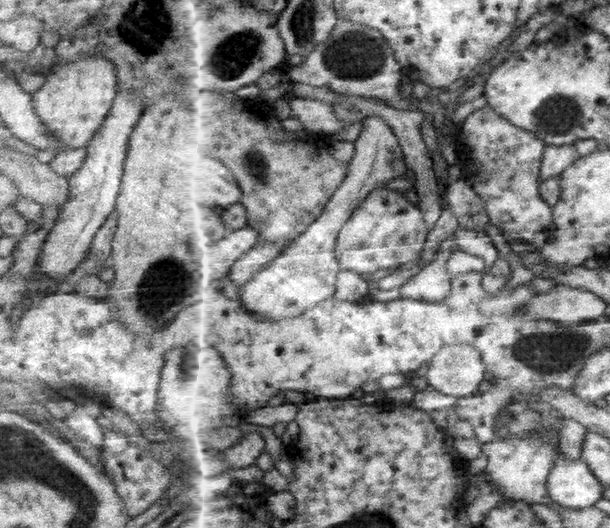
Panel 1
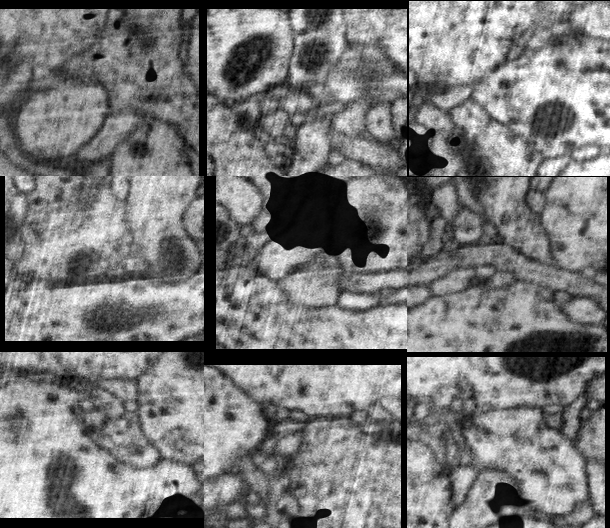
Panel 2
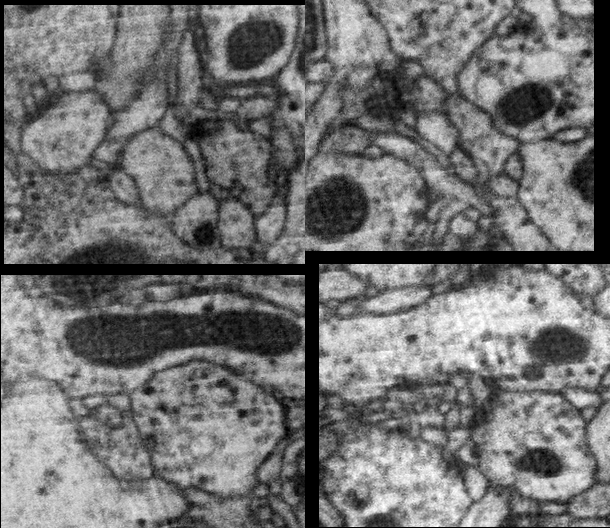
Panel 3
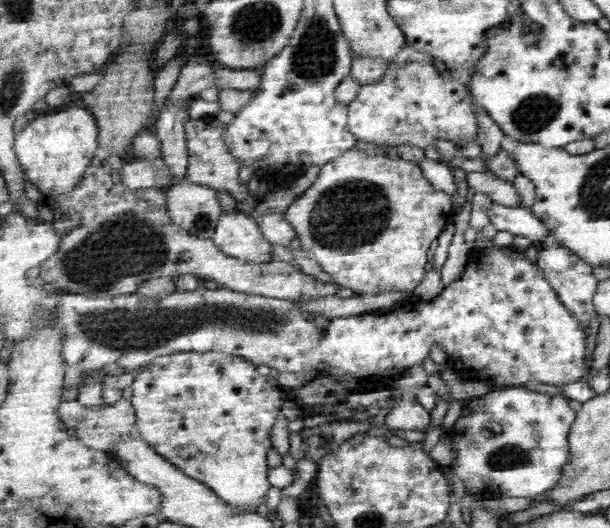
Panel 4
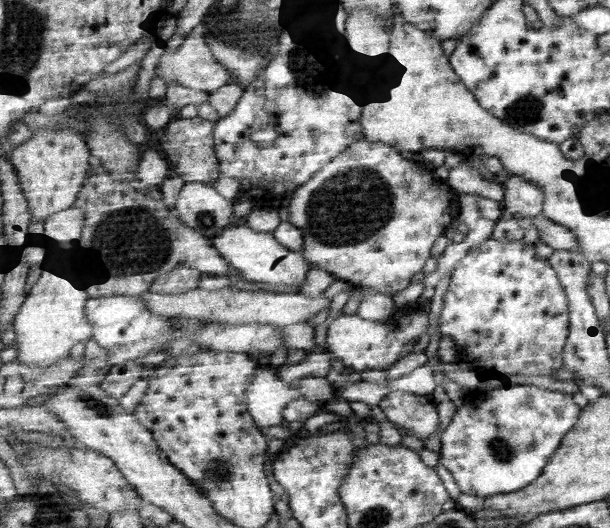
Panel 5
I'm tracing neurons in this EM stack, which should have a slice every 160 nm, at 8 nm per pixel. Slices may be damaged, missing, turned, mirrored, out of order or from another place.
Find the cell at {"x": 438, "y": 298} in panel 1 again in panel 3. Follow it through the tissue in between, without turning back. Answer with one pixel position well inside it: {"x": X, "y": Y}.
{"x": 390, "y": 302}

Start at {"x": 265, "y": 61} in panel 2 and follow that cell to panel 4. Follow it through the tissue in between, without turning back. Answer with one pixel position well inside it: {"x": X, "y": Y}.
{"x": 247, "y": 27}

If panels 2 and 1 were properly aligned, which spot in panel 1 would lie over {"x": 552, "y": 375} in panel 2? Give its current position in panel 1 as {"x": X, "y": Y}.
{"x": 557, "y": 363}

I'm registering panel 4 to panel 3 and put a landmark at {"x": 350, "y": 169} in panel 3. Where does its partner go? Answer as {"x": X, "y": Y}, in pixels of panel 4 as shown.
{"x": 367, "y": 183}

